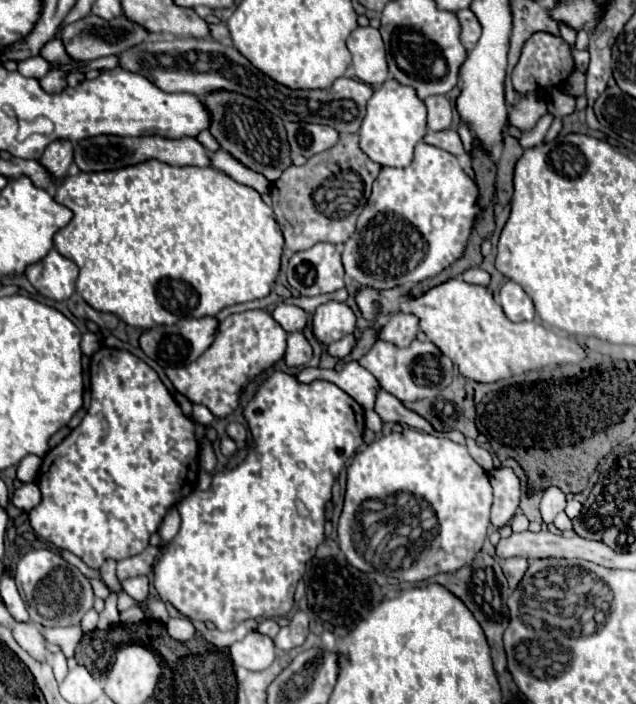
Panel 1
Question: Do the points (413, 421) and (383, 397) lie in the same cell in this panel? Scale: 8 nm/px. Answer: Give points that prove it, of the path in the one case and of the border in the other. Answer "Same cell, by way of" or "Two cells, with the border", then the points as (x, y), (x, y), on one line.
Same cell, by way of (398, 408)

